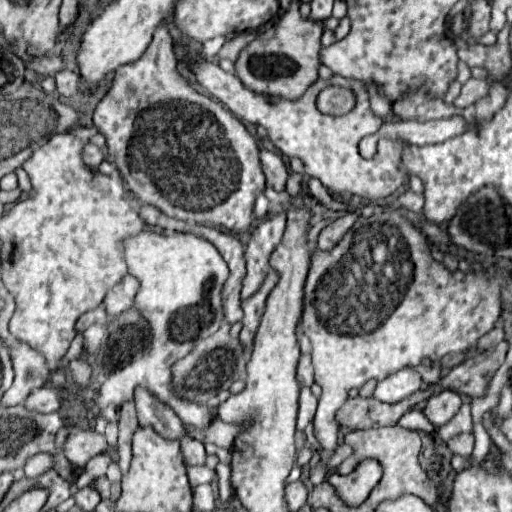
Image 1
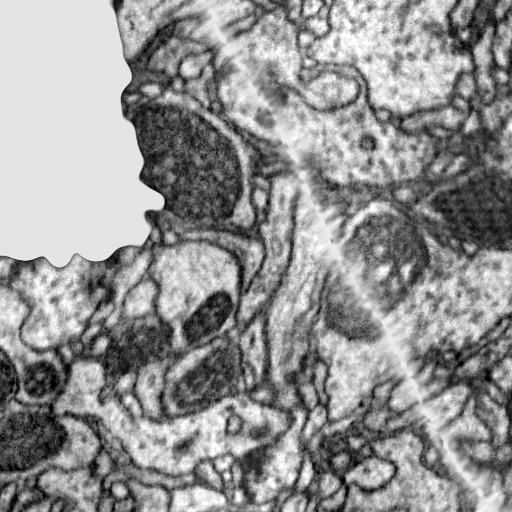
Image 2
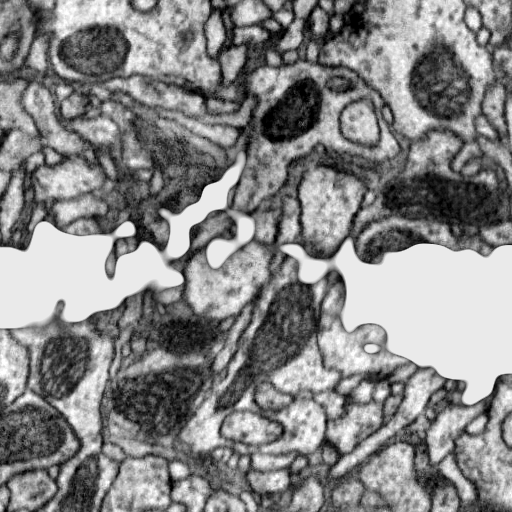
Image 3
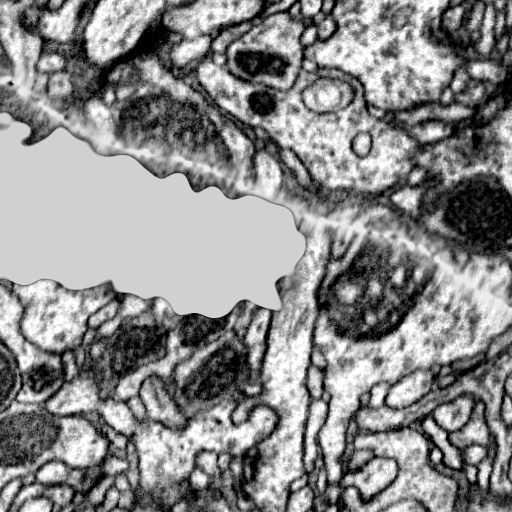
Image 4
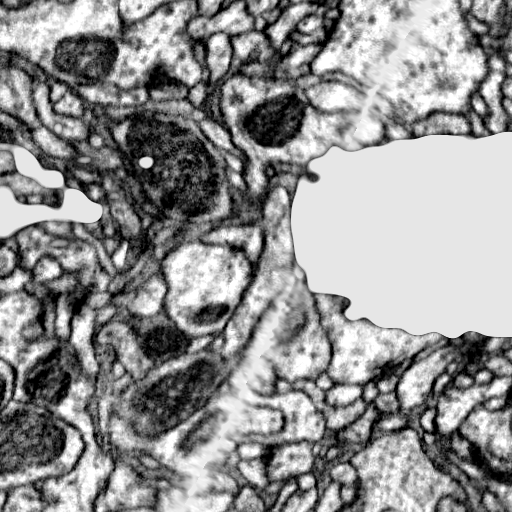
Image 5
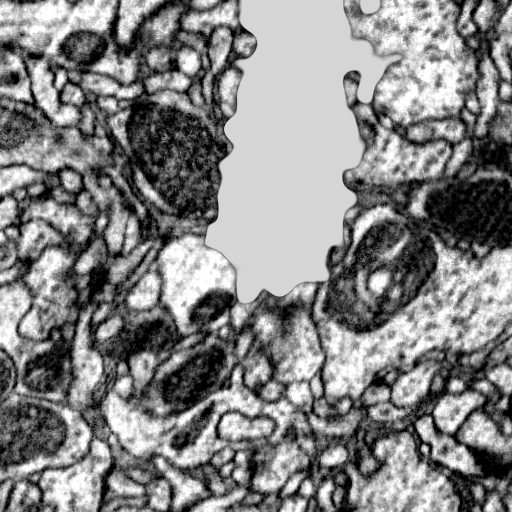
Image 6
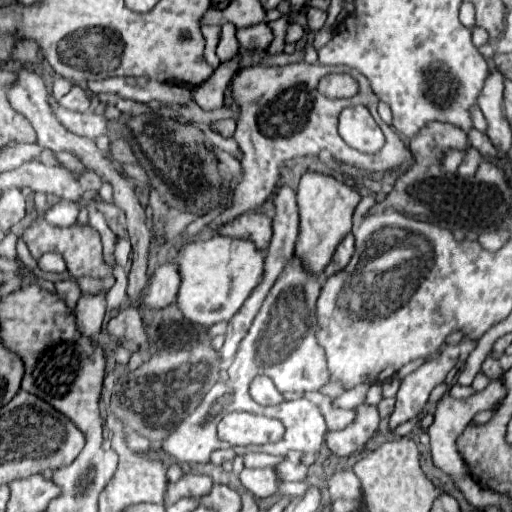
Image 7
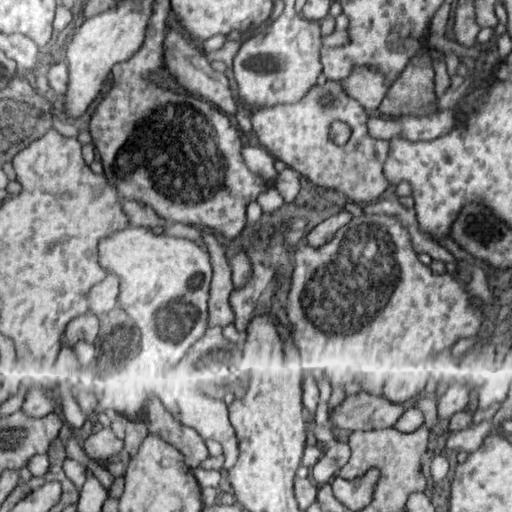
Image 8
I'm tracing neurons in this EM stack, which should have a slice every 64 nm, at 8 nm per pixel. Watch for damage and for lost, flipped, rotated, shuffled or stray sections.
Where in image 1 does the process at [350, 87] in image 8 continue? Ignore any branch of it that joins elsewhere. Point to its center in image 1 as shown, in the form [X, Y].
[381, 107]

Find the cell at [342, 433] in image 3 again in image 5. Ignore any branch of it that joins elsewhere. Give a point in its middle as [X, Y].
[359, 431]

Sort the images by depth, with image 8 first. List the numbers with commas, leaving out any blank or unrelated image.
8, 1, 4, 2, 6, 5, 7, 3

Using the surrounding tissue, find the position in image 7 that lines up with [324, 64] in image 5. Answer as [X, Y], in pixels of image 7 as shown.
[328, 56]

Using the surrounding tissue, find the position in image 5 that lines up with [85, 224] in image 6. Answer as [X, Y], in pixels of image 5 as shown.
[81, 232]

